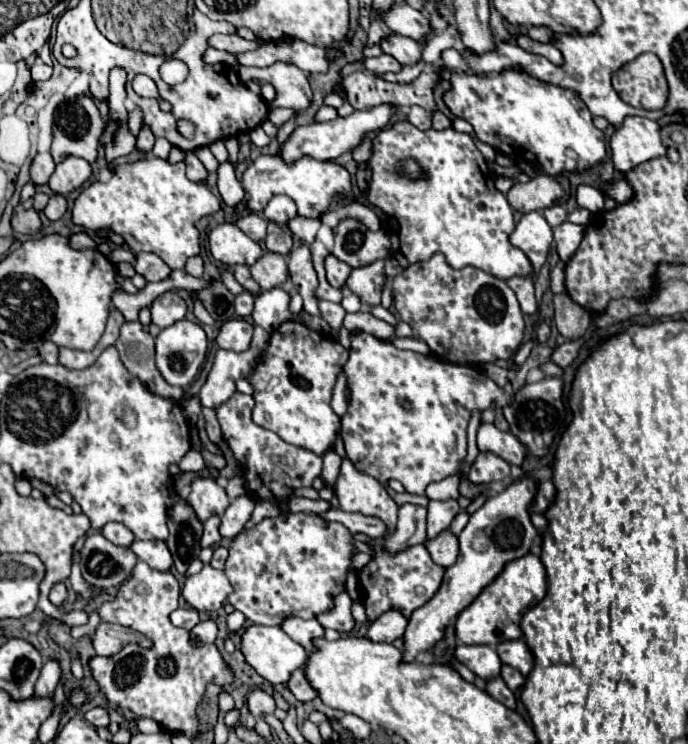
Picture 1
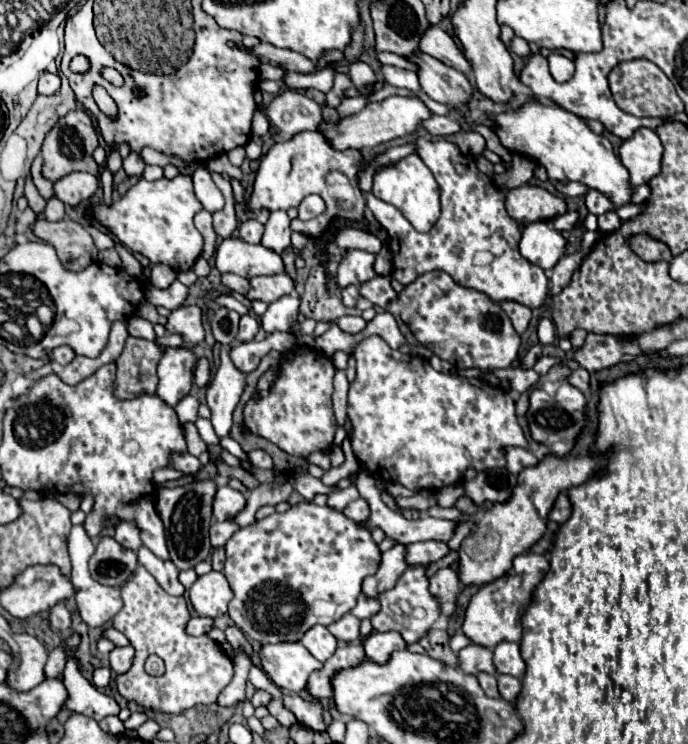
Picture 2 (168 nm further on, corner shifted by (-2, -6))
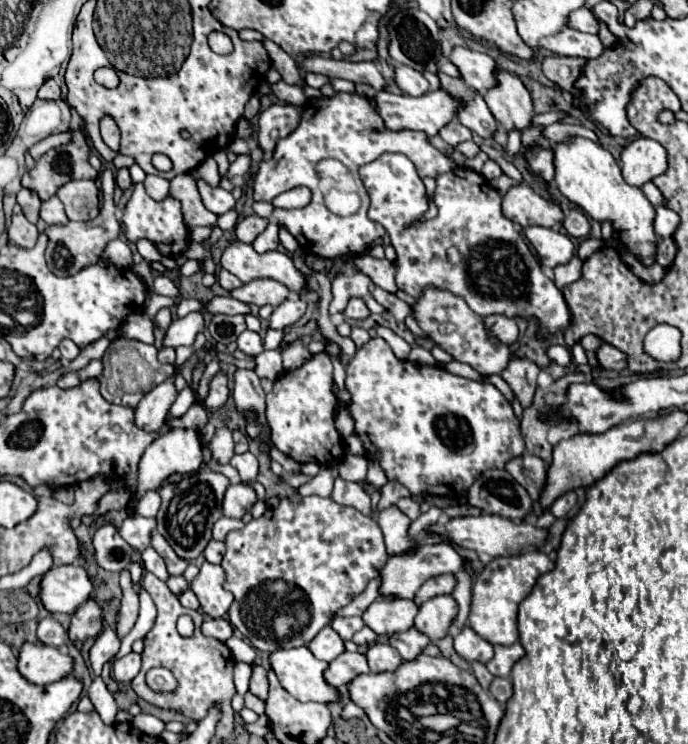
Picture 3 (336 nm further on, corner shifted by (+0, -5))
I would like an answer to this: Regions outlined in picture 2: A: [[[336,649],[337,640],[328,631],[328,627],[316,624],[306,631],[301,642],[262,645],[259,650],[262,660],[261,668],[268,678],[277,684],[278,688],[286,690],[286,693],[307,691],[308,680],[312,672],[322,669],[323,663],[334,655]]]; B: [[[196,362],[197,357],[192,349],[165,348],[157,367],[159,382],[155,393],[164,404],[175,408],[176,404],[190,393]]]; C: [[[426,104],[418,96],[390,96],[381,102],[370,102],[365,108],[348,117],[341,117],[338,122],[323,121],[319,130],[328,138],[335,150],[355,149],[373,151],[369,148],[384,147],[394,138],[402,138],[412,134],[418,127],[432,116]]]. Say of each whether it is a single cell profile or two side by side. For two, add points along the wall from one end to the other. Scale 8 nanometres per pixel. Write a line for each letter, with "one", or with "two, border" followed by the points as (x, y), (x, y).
A: two, border (301, 642), (317, 659), (323, 662)
B: one
C: one

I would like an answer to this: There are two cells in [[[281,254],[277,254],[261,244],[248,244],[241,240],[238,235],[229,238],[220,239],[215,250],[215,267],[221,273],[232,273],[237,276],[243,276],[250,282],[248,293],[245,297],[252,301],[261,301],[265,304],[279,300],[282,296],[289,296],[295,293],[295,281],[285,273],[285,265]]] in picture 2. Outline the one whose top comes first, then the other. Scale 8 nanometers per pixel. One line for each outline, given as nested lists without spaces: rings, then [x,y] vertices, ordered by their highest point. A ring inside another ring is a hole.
[[[238,235],[220,239],[215,250],[215,267],[221,273],[243,276],[249,281],[256,276],[285,273],[281,254],[261,244],[248,244]]]
[[[286,273],[274,276],[256,276],[249,282],[249,290],[248,293],[245,293],[245,297],[250,302],[258,300],[270,305],[282,296],[289,296],[296,292],[295,281]]]

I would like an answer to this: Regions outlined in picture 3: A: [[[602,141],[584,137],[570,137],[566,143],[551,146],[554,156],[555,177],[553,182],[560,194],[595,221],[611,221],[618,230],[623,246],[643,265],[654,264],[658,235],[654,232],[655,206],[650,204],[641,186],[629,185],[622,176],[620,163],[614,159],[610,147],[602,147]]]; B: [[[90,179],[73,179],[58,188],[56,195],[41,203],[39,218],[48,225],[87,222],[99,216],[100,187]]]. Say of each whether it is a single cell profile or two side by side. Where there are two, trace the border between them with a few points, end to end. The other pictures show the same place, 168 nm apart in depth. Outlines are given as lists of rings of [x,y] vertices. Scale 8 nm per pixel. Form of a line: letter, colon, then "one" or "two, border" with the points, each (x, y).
A: one
B: two, border (56, 194), (63, 204), (65, 216), (69, 220)

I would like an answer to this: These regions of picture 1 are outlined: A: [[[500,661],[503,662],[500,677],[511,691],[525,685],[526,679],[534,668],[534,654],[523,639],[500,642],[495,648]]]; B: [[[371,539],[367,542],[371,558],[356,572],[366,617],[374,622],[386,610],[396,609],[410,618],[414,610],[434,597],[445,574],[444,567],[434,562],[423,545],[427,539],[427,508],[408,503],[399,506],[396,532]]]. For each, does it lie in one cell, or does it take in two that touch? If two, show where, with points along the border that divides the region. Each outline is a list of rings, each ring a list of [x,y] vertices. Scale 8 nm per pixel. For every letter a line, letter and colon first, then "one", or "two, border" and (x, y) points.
A: two, border (503, 664), (512, 665), (526, 677)
B: two, border (386, 536), (383, 545), (390, 552), (398, 551), (409, 545), (422, 544)

